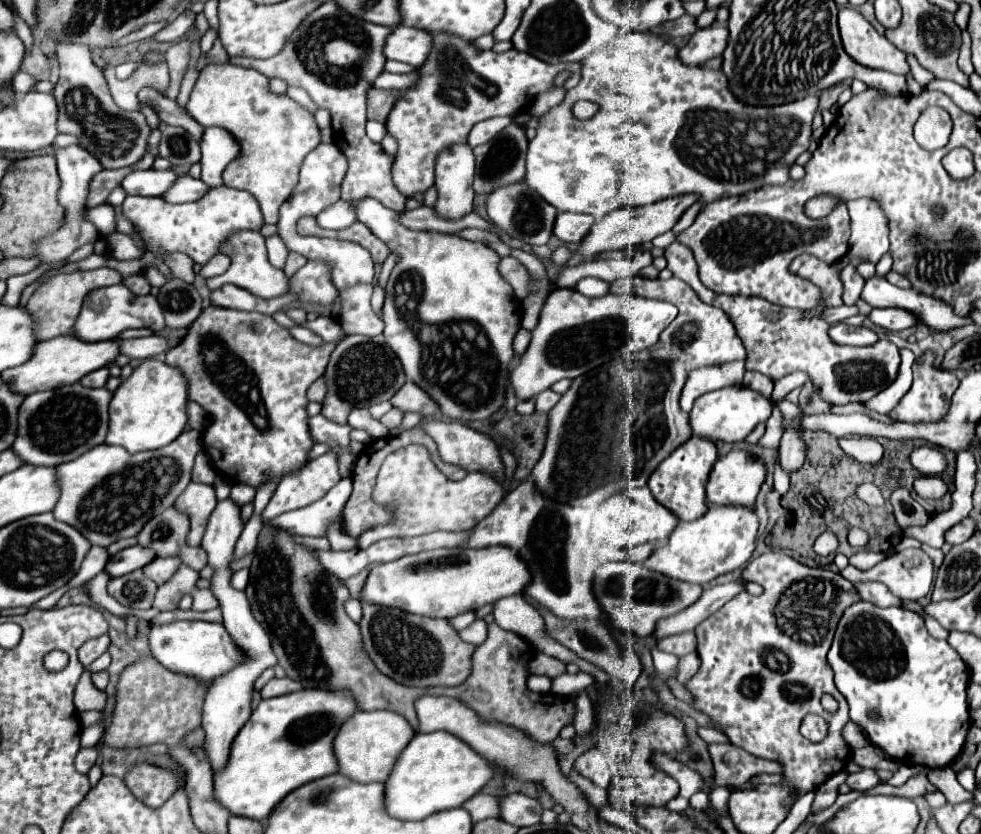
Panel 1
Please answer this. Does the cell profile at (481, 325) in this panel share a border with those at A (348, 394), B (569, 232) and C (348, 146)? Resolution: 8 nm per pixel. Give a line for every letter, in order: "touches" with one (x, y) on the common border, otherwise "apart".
A: touches (395, 354)
B: apart
C: touches (380, 203)

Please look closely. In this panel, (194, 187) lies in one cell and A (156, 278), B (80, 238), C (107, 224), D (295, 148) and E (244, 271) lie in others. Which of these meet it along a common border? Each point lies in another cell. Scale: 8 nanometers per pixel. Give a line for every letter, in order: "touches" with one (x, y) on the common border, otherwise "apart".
A: apart
B: apart
C: apart
D: apart
E: apart

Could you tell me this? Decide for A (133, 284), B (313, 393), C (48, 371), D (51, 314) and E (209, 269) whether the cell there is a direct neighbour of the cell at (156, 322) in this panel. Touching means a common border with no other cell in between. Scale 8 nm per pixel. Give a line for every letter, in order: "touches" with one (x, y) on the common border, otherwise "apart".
A: touches (132, 292)
B: apart
C: touches (89, 341)
D: touches (86, 296)
E: apart

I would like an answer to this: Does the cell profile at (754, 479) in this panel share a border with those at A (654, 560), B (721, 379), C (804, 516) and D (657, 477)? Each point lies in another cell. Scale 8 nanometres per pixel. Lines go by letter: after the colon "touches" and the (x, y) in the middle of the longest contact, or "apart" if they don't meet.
A: touches (731, 504)
B: apart
C: apart
D: touches (707, 481)

